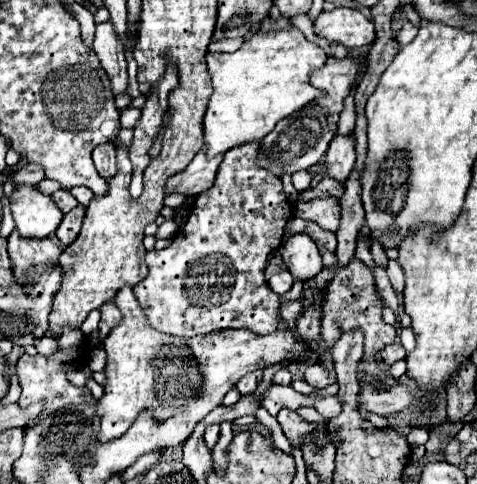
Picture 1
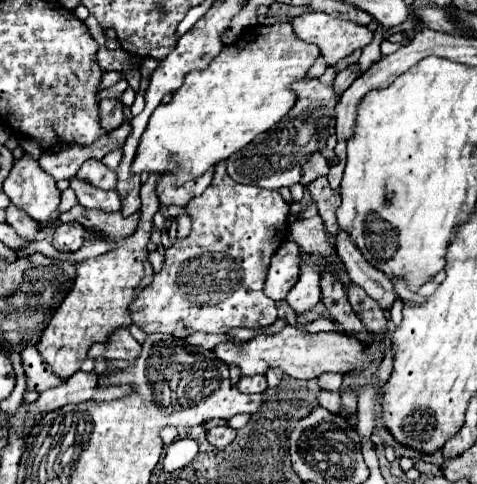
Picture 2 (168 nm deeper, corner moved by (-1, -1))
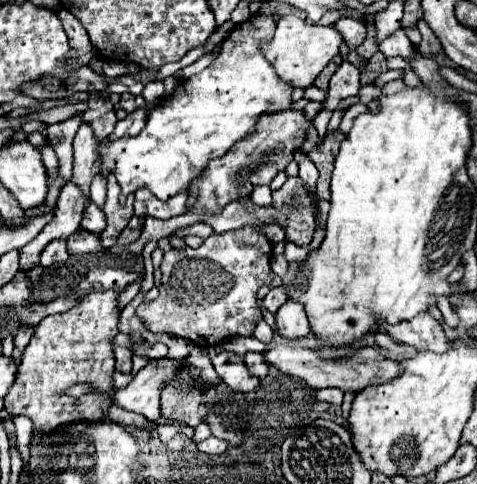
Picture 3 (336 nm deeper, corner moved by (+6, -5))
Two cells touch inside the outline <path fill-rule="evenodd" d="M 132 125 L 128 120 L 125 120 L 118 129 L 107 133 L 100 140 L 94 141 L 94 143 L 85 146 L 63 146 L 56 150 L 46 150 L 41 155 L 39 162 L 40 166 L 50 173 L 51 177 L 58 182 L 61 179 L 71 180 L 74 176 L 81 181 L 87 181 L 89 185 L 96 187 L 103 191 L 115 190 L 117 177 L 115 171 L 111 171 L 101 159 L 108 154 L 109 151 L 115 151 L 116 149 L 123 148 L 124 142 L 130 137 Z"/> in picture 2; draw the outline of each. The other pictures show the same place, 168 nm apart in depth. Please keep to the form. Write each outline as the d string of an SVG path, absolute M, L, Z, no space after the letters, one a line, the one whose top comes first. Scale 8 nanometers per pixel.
M125 120L118 129L107 133L100 140L85 146L63 146L56 150L46 150L41 155L40 166L50 173L58 182L61 179L71 180L88 159L101 160L109 151L123 148L130 137L132 125Z
M88 159L82 164L75 176L103 191L115 190L116 188L115 171L111 171L101 160Z

